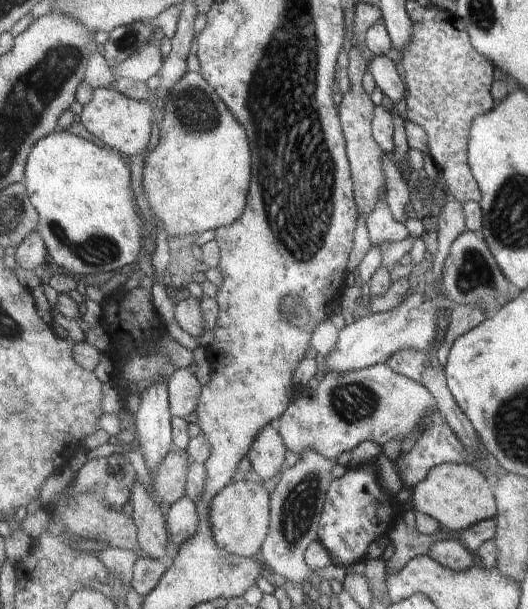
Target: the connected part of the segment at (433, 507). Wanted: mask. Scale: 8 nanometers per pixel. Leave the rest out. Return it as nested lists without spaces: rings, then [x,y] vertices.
[[[445,463],[431,469],[429,477],[413,491],[411,509],[437,519],[443,527],[462,531],[479,521],[494,520],[494,499],[484,477],[470,464]]]

